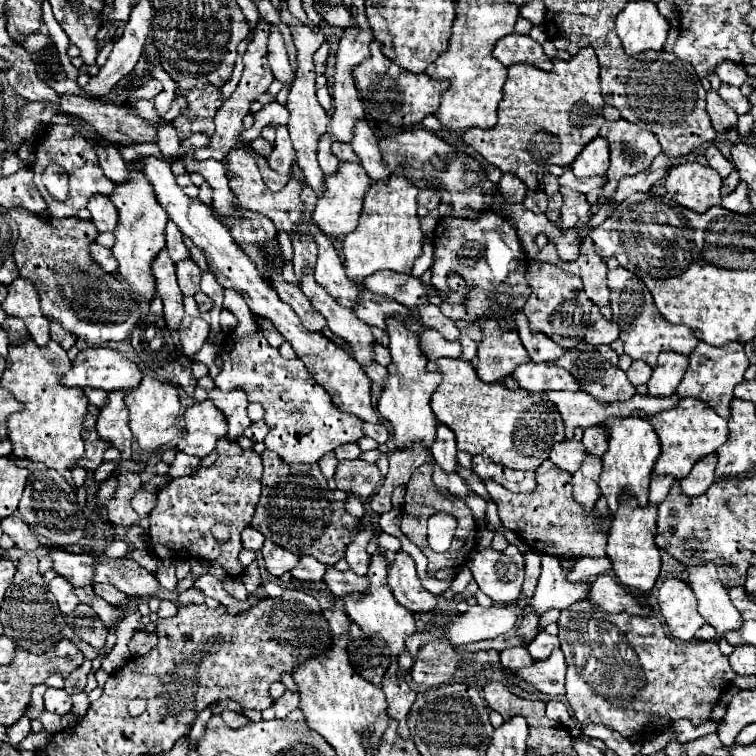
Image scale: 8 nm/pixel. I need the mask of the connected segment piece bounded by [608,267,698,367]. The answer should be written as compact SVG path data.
M624 267L612 269L608 273L608 289L610 289L612 319L620 325L620 339L624 343L624 353L628 353L632 359L642 359L650 367L656 367L658 353L676 351L682 355L690 355L692 349L698 345L698 339L690 329L686 329L686 325L672 325L658 313L650 291L628 269Z

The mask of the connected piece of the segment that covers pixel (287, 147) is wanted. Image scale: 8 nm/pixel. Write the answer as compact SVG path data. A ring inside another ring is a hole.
M276 127L275 147L267 158L269 166L279 174L287 175L295 158L295 150L287 127Z

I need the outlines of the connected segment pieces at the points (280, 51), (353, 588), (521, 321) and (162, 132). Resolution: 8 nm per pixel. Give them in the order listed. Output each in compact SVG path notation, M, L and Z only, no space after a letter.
M270 25L270 33L268 33L268 61L270 61L270 69L272 69L274 77L280 83L284 83L284 85L292 85L294 83L294 73L290 69L286 47L284 47L284 39L282 39L282 33L280 33L278 25Z
M326 567L322 581L326 583L328 591L336 597L344 597L348 593L362 593L368 589L368 579L352 573L352 569L338 571L334 567Z
M516 311L516 313L510 313L518 325L518 333L520 333L520 339L522 343L526 345L526 351L528 351L528 357L532 361L556 361L556 357L562 357L564 355L564 347L556 345L554 341L550 341L550 337L546 335L540 335L540 333L532 333L530 327L528 327L528 321L524 319L522 311Z
M164 123L162 127L158 127L158 137L160 137L158 147L162 149L162 153L164 153L166 157L172 159L172 153L176 153L178 147L180 147L180 139L178 139L178 135L176 135L176 129L170 127L170 123Z

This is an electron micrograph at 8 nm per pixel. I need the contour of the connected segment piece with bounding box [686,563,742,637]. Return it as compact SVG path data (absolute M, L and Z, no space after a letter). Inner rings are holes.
M706 563L700 567L688 567L692 591L698 599L698 611L722 637L728 631L736 631L742 625L742 617L732 605L726 587L720 583L716 565Z

